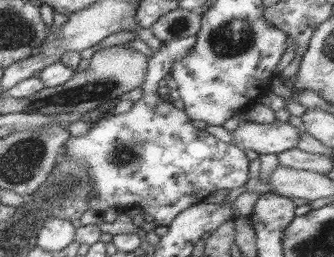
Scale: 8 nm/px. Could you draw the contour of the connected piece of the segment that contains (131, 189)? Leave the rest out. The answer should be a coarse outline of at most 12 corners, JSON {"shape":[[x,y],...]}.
{"shape":[[195,35],[161,41],[125,113],[67,138],[88,210],[167,227],[247,181],[241,147],[195,128],[156,83]]}

